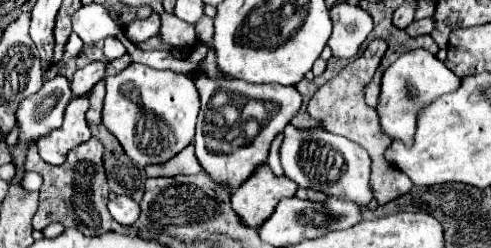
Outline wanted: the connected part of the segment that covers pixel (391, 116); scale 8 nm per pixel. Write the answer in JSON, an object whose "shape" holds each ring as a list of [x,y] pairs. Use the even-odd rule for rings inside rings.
{"shape":[[[422,48],[404,53],[384,71],[382,77],[382,91],[380,91],[376,113],[384,133],[392,140],[404,141],[406,145],[412,145],[416,133],[418,109],[432,103],[432,99],[436,99],[442,93],[456,91],[456,87],[460,87],[460,79],[452,71],[448,71],[448,67],[436,58],[436,55]]]}

